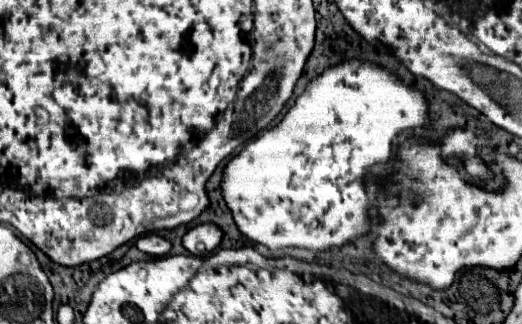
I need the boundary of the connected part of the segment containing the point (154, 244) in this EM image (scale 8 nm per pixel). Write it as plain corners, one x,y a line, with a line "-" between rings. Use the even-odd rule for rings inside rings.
148,234
148,236
140,236
136,240
136,248
150,254
150,256
156,256
156,258
162,258
170,252
170,242
158,234

